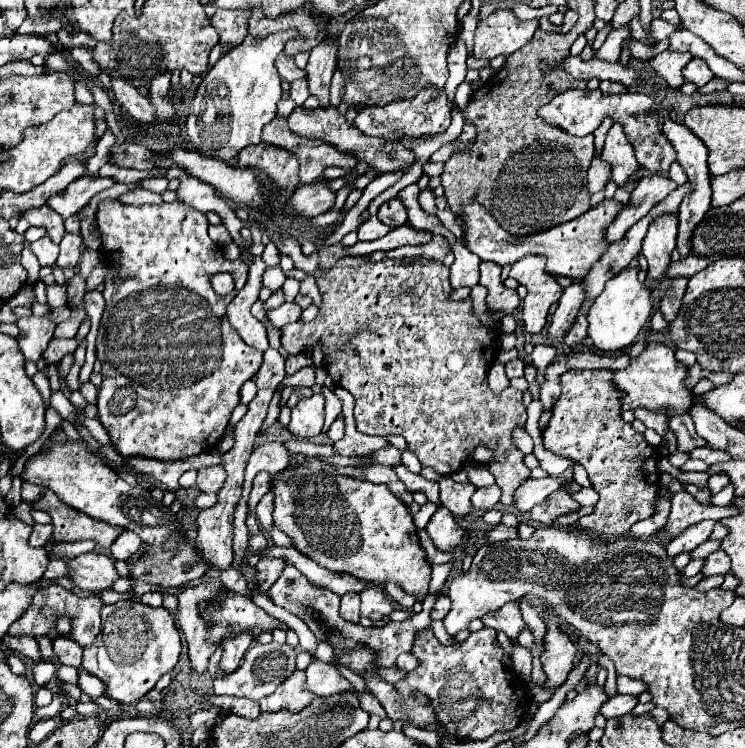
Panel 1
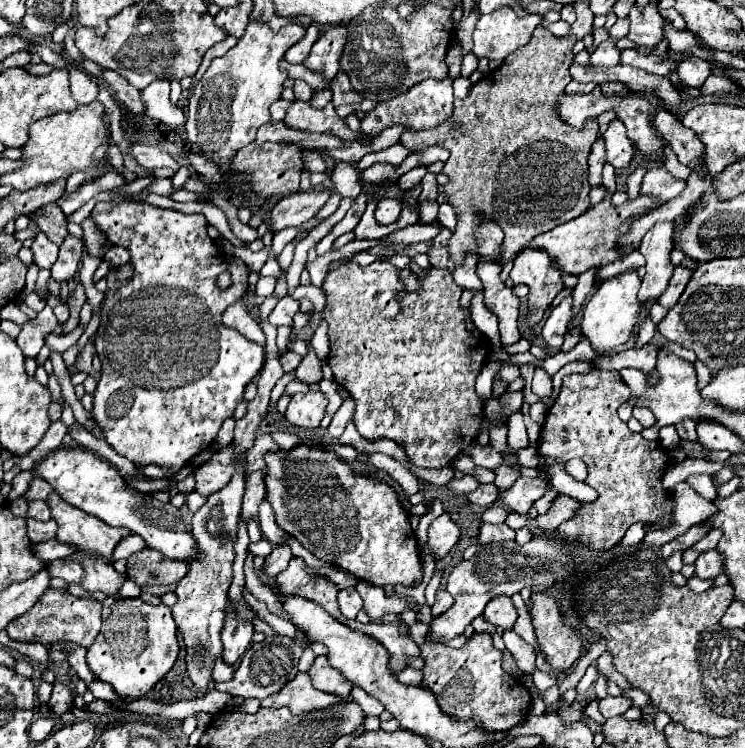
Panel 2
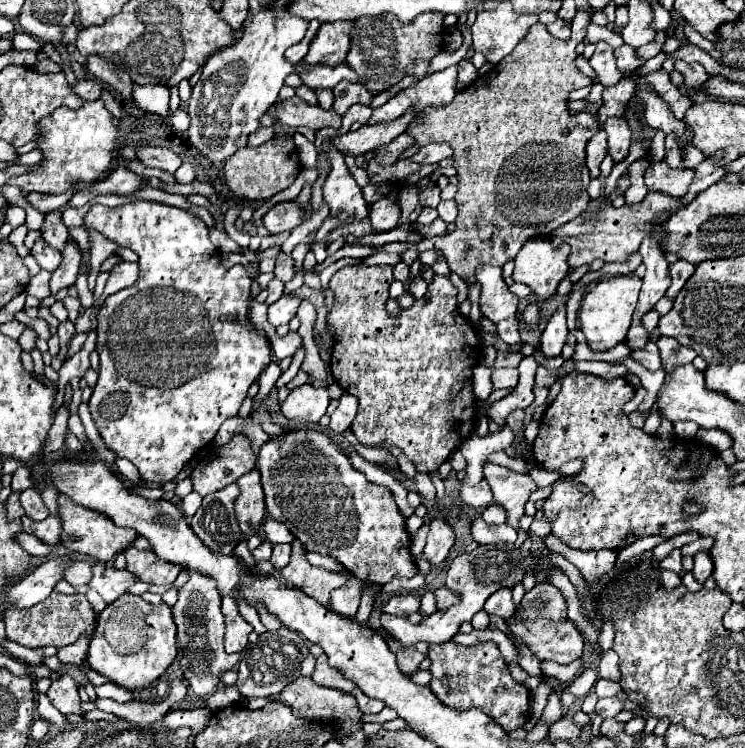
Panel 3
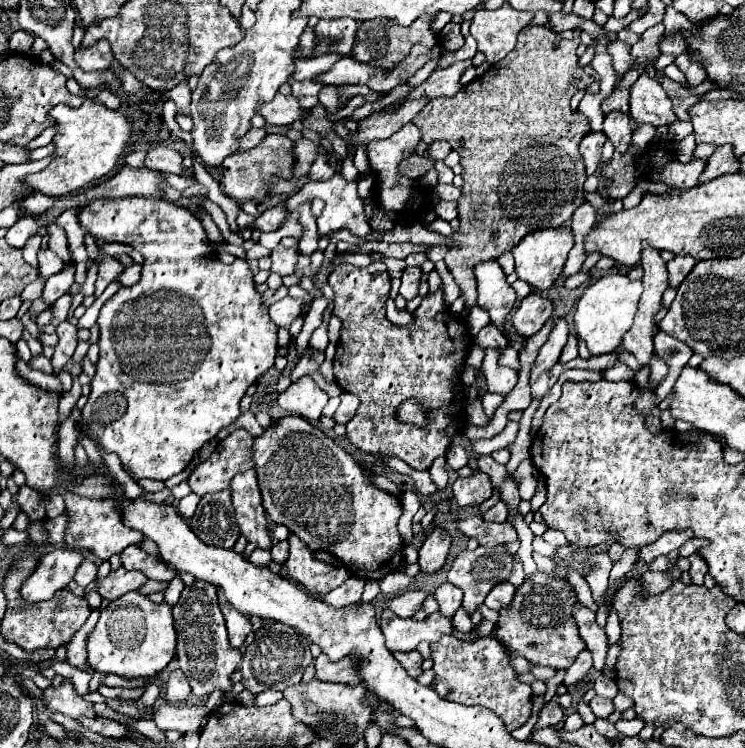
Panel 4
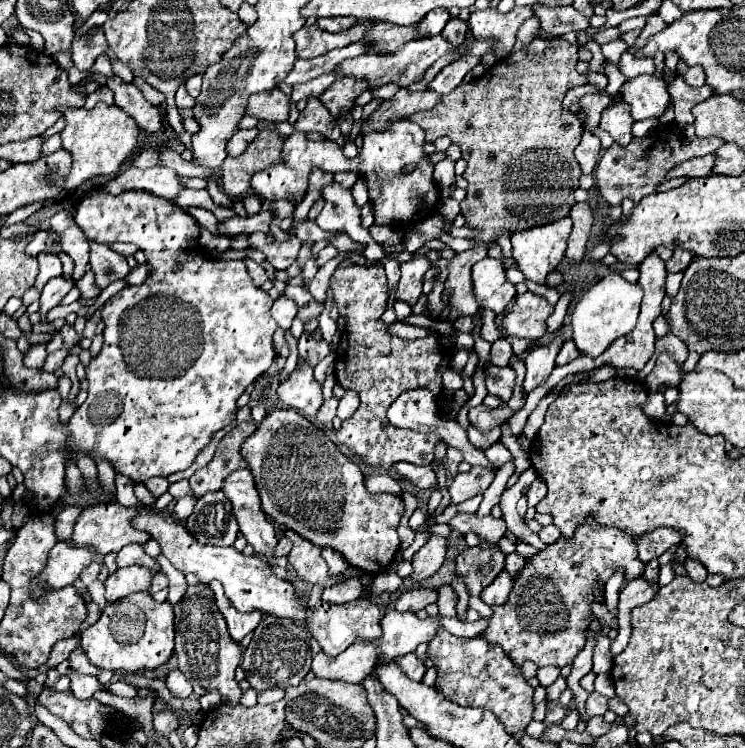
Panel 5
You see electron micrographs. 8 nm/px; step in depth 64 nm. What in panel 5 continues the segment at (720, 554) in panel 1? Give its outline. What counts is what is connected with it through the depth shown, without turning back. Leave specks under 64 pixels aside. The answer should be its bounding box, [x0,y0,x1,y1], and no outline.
[684,558,708,582]

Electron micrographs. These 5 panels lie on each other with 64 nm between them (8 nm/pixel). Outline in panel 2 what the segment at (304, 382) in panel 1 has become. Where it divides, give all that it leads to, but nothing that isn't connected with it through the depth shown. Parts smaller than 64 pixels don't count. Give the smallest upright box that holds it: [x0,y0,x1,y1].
[296,341,322,382]

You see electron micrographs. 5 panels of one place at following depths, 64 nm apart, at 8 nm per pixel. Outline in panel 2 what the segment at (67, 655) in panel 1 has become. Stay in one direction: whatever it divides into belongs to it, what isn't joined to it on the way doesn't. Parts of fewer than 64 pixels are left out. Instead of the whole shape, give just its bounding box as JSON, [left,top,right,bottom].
[54,644,96,684]

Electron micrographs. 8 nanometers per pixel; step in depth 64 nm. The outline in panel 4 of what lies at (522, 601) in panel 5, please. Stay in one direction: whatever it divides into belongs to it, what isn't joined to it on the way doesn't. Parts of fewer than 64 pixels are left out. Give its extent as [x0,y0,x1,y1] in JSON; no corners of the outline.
[494,540,626,668]

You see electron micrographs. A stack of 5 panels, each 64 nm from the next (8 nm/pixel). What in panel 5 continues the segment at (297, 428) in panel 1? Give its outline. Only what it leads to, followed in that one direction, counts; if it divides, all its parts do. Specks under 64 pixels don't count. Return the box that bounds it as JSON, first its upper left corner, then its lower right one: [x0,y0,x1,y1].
[278,362,324,418]

